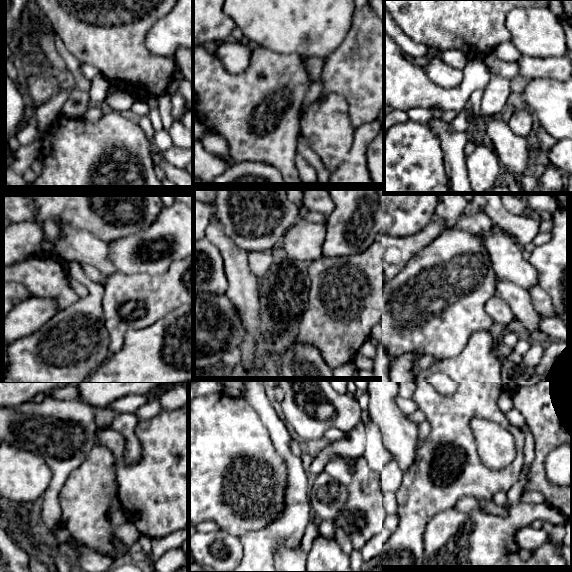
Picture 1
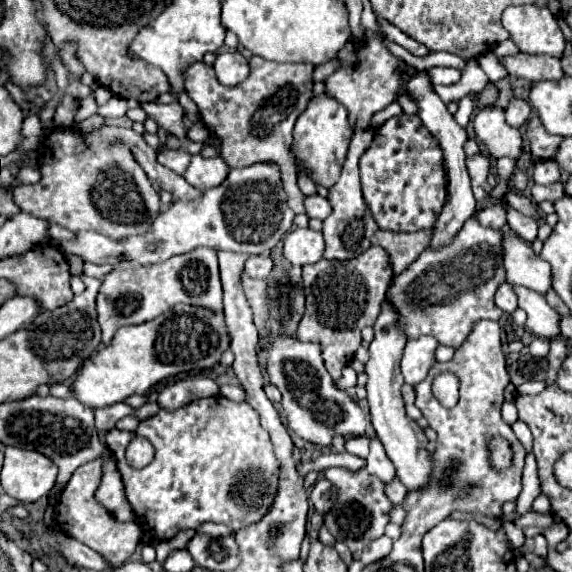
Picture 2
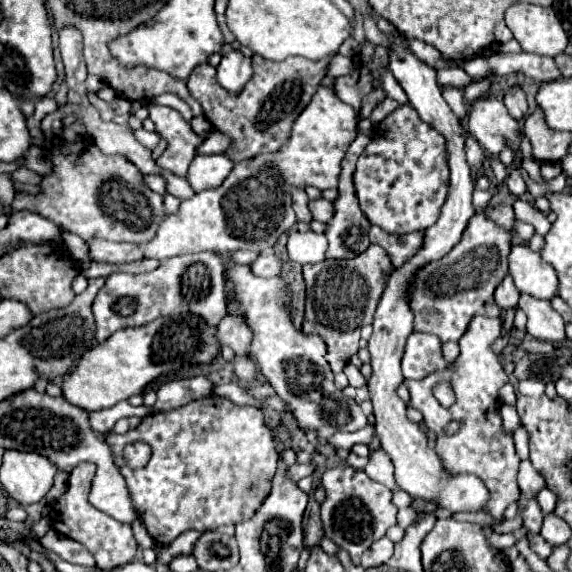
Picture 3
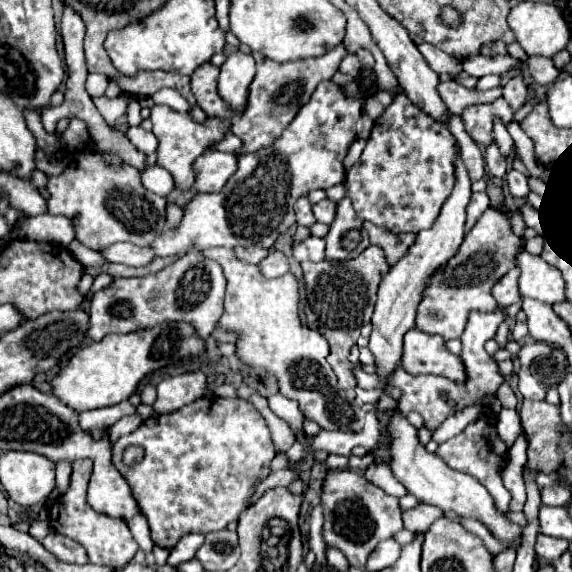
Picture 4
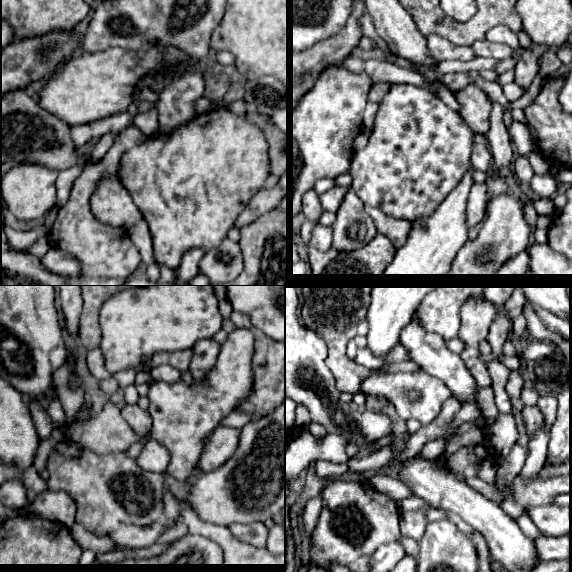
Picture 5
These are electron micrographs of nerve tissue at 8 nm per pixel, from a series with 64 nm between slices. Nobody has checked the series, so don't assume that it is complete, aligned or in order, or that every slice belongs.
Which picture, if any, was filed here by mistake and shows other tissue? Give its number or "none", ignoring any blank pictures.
none

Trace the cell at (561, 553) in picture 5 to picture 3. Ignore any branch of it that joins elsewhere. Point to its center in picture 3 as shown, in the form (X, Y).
(538, 544)

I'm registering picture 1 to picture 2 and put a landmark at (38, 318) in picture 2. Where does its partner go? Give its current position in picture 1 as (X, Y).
(42, 323)

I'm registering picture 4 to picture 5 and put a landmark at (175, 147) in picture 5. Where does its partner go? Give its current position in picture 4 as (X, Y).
(173, 434)

